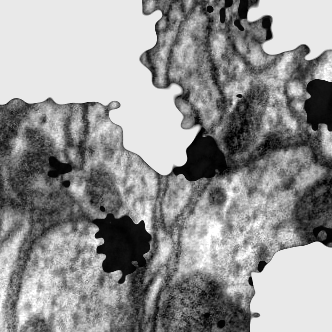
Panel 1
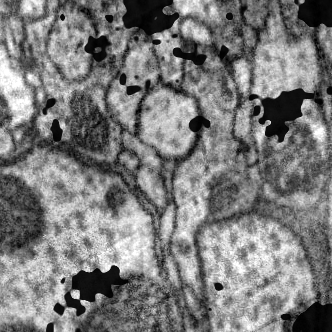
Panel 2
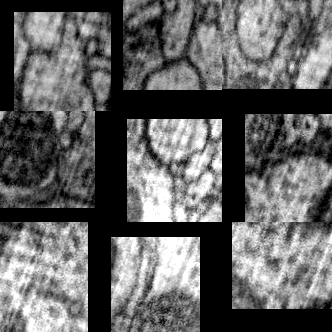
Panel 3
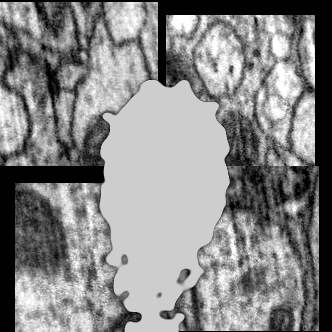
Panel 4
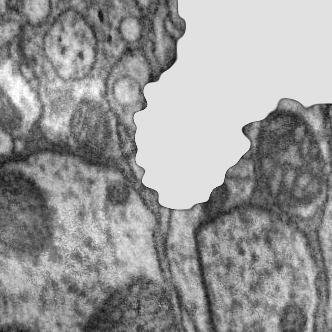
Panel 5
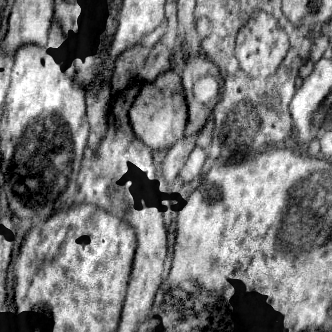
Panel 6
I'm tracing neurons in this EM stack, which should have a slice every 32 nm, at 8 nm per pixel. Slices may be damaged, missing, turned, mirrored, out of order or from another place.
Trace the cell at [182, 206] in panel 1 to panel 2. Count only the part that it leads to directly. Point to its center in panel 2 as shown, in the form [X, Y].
[150, 184]

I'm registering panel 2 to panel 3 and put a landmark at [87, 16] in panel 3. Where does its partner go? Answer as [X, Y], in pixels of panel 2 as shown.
[257, 5]

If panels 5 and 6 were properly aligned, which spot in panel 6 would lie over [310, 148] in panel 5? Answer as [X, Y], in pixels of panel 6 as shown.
[21, 148]

